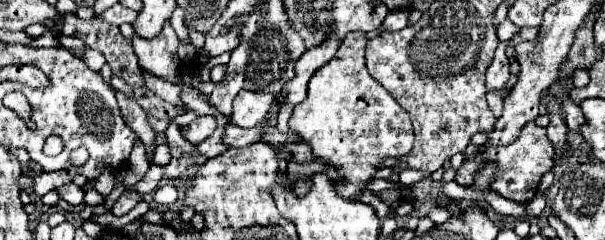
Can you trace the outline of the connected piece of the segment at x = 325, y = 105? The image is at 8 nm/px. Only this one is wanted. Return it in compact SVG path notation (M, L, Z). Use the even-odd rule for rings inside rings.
M349 32L335 58L313 74L305 102L295 106L289 120L289 126L313 148L313 154L329 160L343 176L343 182L335 182L343 198L357 198L385 158L407 156L413 148L409 114L367 74L366 45L365 32ZM351 66L361 68L351 74Z

